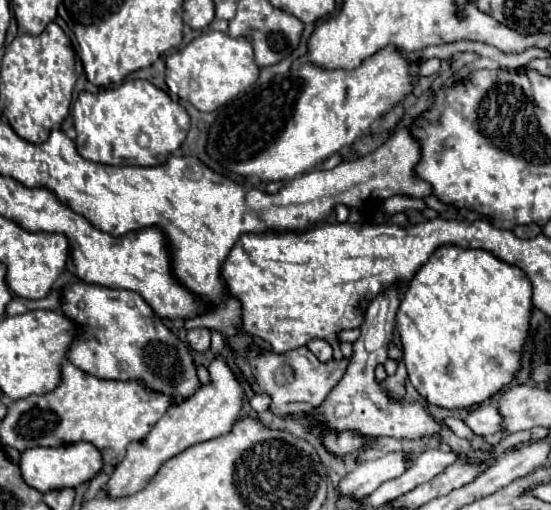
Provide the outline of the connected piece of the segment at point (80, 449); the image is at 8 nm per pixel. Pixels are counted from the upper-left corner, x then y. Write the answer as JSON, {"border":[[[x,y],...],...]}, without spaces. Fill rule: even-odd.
{"border":[[[78,442],[78,444],[64,444],[58,448],[28,448],[26,452],[20,452],[20,472],[22,478],[28,486],[48,492],[48,490],[58,490],[58,488],[76,488],[86,480],[92,480],[98,470],[102,468],[102,456],[98,448],[94,448],[88,442]]]}

